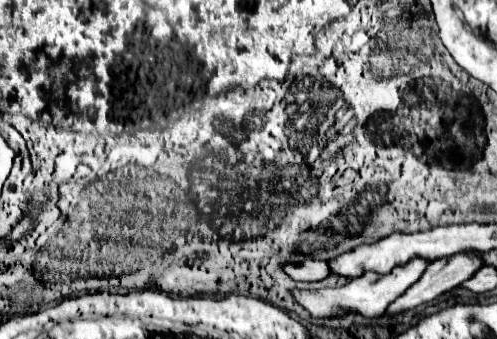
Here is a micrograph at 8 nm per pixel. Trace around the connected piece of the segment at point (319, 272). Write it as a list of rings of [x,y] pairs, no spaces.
[[[304,260],[300,264],[284,264],[284,270],[294,280],[314,282],[330,276],[330,268],[326,268],[326,260]]]

